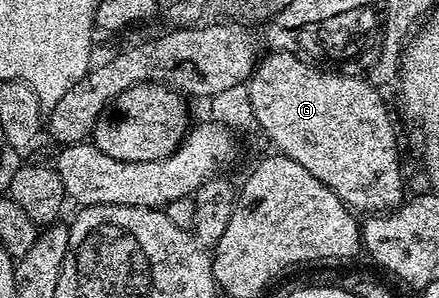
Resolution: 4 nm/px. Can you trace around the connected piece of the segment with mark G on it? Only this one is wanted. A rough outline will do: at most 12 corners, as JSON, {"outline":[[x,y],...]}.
{"outline":[[271,50],[257,130],[355,212],[402,206],[382,91]]}

